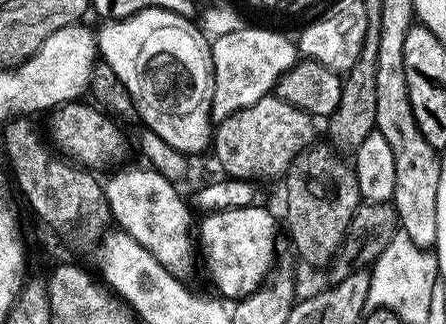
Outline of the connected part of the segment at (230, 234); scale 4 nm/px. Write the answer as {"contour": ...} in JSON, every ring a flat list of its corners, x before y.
{"contour":[[253,204,243,206,237,210,222,210,208,212,203,215,204,223,200,226,200,242,204,245,204,262,208,265,208,274,217,286,219,297,224,300,239,299,247,296,257,289,258,283,263,281,262,276,268,270,268,264,276,244,277,219,263,205]]}

